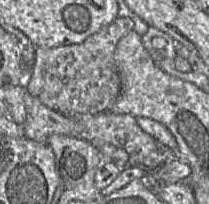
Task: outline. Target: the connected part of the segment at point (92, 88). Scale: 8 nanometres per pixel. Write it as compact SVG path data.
M118 16L80 44L36 47L35 61L27 79L27 91L48 108L64 116L110 111L121 90L114 52L119 40L134 29L134 21Z

